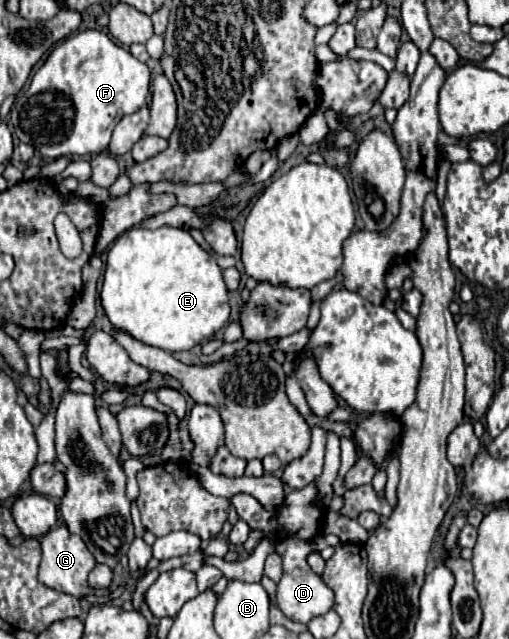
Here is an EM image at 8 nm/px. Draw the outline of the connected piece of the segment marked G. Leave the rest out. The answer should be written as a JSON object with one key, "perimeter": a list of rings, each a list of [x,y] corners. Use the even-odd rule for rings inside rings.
{"perimeter":[[[57,526],[51,528],[43,540],[41,540],[41,548],[43,548],[43,558],[41,558],[41,566],[39,566],[39,580],[41,584],[55,588],[59,592],[71,594],[71,596],[85,596],[85,594],[95,594],[95,596],[105,596],[111,591],[106,589],[92,589],[87,586],[87,574],[95,568],[95,558],[89,552],[89,548],[85,546],[85,542],[81,540],[81,536],[71,534],[67,530],[67,526]]]}

